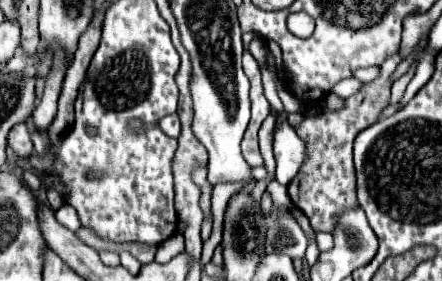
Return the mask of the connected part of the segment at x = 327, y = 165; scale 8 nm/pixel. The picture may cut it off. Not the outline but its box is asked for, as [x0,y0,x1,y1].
[288,54,400,232]

